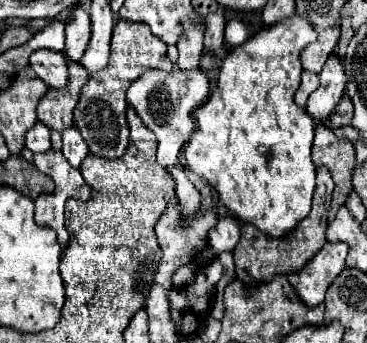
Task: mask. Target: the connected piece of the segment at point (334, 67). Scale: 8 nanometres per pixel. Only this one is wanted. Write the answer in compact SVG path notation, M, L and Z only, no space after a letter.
M331 55L327 59L327 63L319 75L321 75L321 83L309 95L307 113L311 113L311 117L315 117L317 121L325 121L329 117L329 113L333 111L333 107L337 105L337 101L345 93L347 75L343 71L341 61L335 55Z

